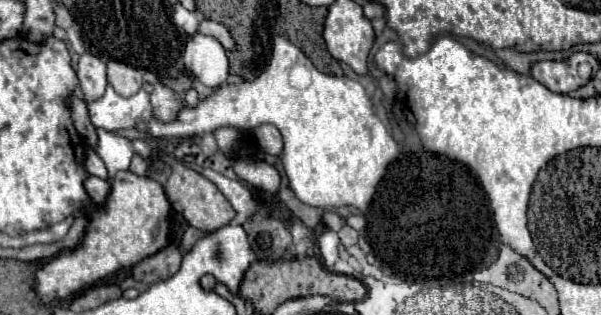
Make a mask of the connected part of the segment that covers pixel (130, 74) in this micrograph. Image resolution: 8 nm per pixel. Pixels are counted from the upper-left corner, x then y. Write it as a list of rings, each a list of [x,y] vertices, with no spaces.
[[[109,60],[107,62],[107,76],[109,76],[109,84],[113,86],[113,90],[119,96],[133,96],[143,88],[143,76],[137,68]]]

